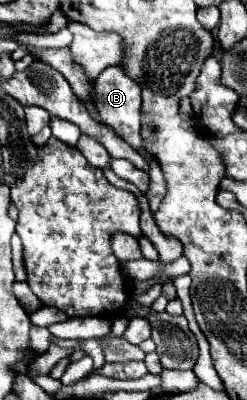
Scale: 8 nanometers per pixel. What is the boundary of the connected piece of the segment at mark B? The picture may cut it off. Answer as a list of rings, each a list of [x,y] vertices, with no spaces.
[[[108,67],[104,69],[98,79],[94,81],[94,89],[96,89],[96,95],[94,95],[94,109],[98,113],[98,119],[112,127],[116,131],[116,135],[120,135],[130,147],[138,149],[142,147],[142,137],[140,137],[140,127],[142,127],[142,121],[140,121],[140,105],[142,105],[142,99],[140,99],[140,87],[128,79],[128,75],[124,73],[122,67]]]

